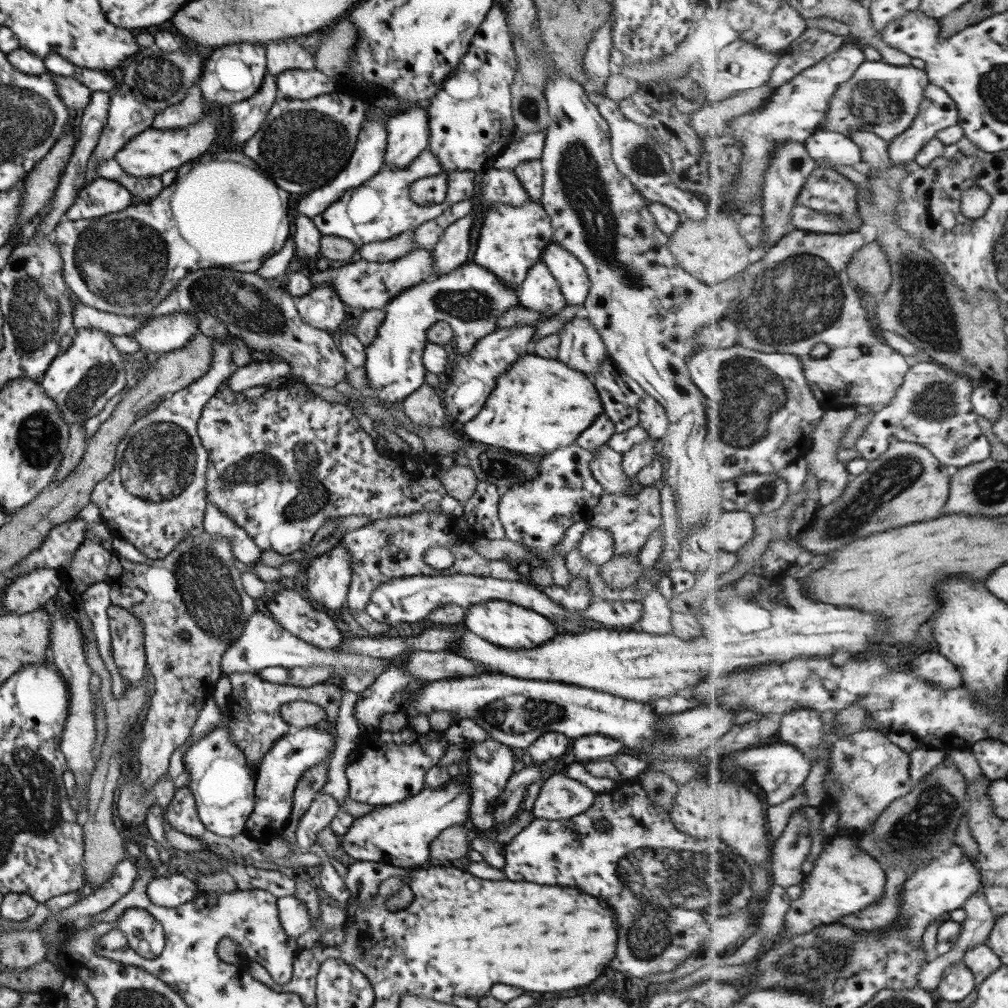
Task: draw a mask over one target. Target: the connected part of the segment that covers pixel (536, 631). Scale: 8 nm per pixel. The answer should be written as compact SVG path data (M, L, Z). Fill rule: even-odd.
M487 600L467 607L462 622L473 634L506 649L529 649L543 645L549 639L553 639L556 633L548 618L504 600Z

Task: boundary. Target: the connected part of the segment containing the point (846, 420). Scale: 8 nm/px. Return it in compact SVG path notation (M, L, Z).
M848 406L843 409L827 408L823 420L815 429L812 448L807 452L807 460L810 470L818 480L819 504L821 506L829 506L843 497L848 484L854 477L848 471L847 463L837 460L837 449L842 447L841 440L849 431L849 425L854 425L857 416L855 409Z

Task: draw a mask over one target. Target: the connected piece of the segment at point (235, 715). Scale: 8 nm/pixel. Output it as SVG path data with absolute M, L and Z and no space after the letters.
M230 672L225 673L225 678L231 684L229 696L225 697L224 708L227 710L226 730L230 742L240 748L241 753L249 764L259 764L261 757L267 750L271 749L275 740L289 733L290 727L281 720L279 707L294 701L307 701L317 704L325 712L324 720L332 726L330 732L333 734L333 725L336 721L342 687L336 681L323 681L321 685L299 687L295 685L282 685L267 682L256 672Z

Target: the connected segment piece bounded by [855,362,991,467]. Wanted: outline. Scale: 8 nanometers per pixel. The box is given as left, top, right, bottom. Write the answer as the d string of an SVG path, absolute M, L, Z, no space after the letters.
M931 362L912 363L897 396L886 407L877 409L873 422L861 434L855 449L868 461L877 460L896 441L914 442L932 450L949 466L969 466L989 459L991 444L979 426L979 413L973 410L973 382L951 372L945 365Z

